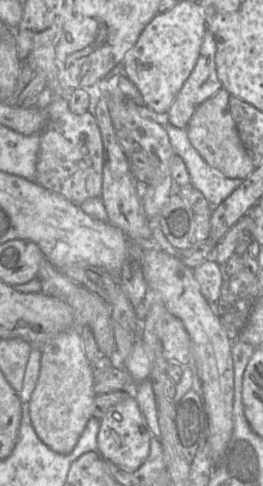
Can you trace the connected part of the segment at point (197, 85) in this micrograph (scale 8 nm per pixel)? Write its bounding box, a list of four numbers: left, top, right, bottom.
[167,29,222,129]

